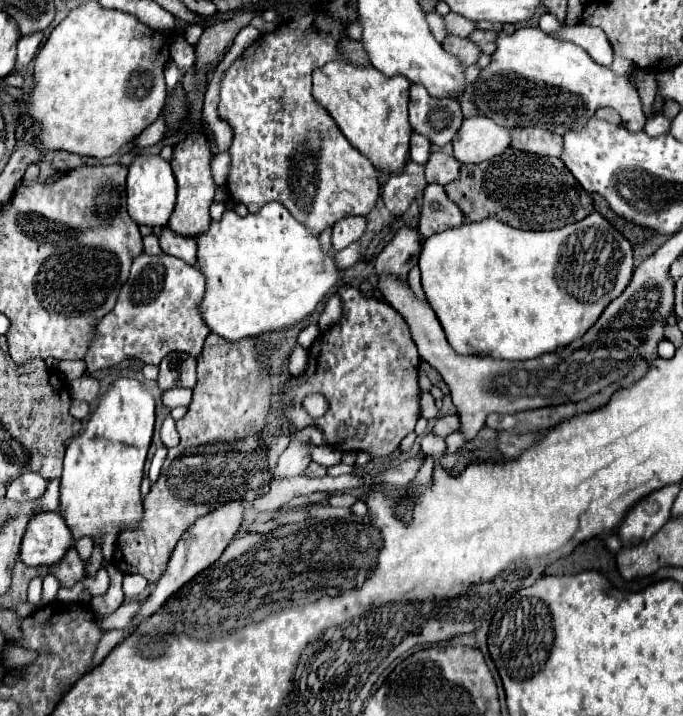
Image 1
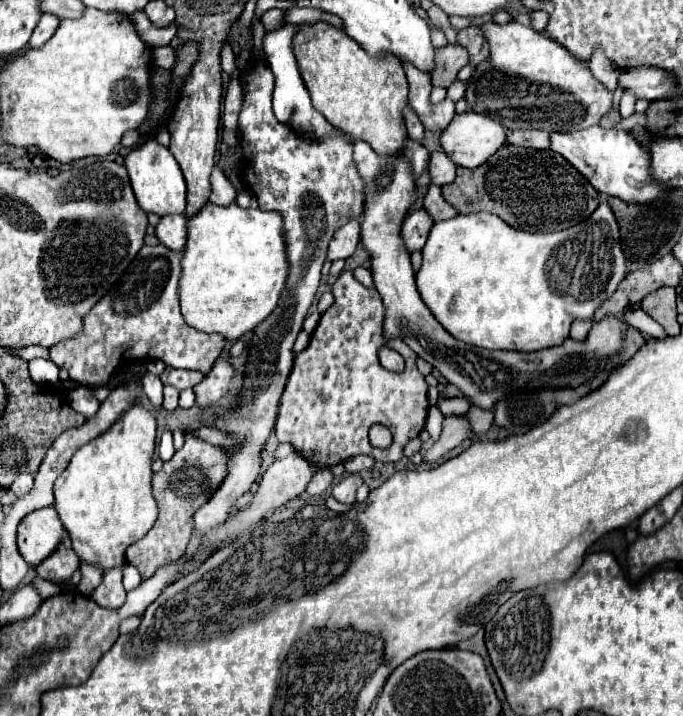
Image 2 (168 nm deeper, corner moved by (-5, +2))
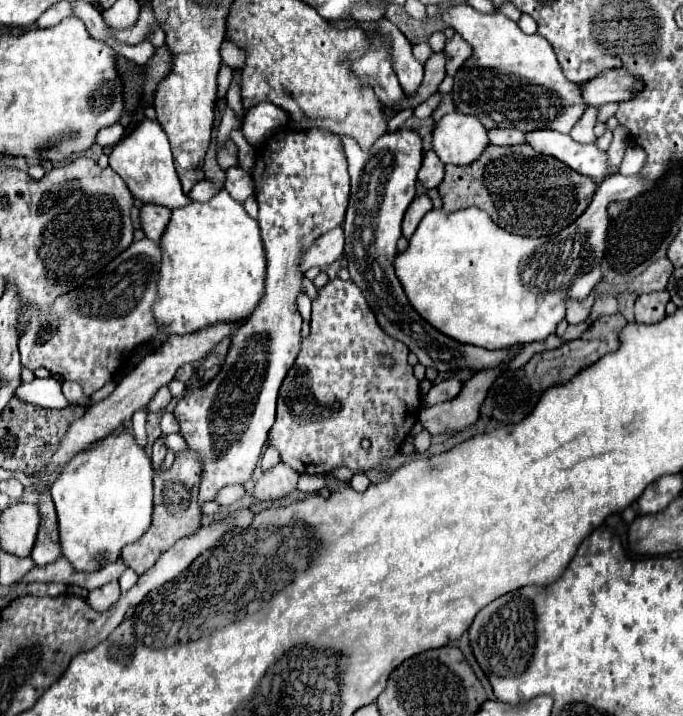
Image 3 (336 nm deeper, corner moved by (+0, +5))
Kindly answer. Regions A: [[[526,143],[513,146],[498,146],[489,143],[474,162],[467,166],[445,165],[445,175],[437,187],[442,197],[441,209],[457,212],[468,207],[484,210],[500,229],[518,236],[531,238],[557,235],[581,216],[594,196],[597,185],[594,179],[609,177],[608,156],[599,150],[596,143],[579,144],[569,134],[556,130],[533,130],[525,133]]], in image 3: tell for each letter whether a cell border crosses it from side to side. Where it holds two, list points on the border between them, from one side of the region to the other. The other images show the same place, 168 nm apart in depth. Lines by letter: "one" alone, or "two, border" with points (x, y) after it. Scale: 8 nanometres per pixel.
A: two, border (526, 143), (538, 152), (552, 155), (576, 171), (593, 179)

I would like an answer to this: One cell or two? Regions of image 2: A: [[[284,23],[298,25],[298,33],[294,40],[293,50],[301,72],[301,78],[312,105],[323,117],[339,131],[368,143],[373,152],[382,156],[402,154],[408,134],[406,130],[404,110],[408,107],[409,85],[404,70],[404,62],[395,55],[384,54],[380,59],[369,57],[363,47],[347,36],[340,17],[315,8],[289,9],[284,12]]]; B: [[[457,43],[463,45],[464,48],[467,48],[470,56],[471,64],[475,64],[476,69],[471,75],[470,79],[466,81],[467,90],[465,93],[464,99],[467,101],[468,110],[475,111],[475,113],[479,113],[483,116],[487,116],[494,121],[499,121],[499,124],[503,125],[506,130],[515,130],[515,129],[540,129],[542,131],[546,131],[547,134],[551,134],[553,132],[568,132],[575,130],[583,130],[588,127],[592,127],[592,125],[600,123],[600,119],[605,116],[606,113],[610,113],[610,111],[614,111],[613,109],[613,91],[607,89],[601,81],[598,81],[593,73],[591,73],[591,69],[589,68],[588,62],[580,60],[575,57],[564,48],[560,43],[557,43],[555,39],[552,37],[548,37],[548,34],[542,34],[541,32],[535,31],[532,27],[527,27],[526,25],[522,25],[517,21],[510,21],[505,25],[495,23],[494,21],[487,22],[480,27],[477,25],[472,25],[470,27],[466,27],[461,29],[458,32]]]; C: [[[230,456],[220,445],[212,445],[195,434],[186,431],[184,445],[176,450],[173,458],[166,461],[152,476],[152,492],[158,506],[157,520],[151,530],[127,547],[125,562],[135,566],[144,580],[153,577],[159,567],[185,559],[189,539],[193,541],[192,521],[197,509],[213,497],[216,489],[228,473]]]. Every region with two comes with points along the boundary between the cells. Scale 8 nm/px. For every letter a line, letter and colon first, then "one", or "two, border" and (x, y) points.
A: two, border (298, 25), (300, 23), (312, 24), (322, 20), (342, 28)
B: two, border (480, 26), (482, 35), (488, 44), (489, 55), (486, 60), (476, 66)
C: one

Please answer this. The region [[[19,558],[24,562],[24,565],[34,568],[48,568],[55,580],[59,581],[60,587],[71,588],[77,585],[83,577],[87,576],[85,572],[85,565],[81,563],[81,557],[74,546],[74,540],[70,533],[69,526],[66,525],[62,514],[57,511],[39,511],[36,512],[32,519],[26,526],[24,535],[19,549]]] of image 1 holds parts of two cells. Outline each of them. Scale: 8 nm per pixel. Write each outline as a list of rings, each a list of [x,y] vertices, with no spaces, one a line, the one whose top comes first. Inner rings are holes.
[[[57,511],[36,512],[26,526],[19,549],[24,565],[51,568],[74,545],[69,526]]]
[[[74,545],[62,556],[62,560],[51,565],[49,570],[53,578],[59,581],[59,586],[65,588],[77,585],[83,577],[87,576],[85,565],[81,563],[81,557],[78,556]]]

